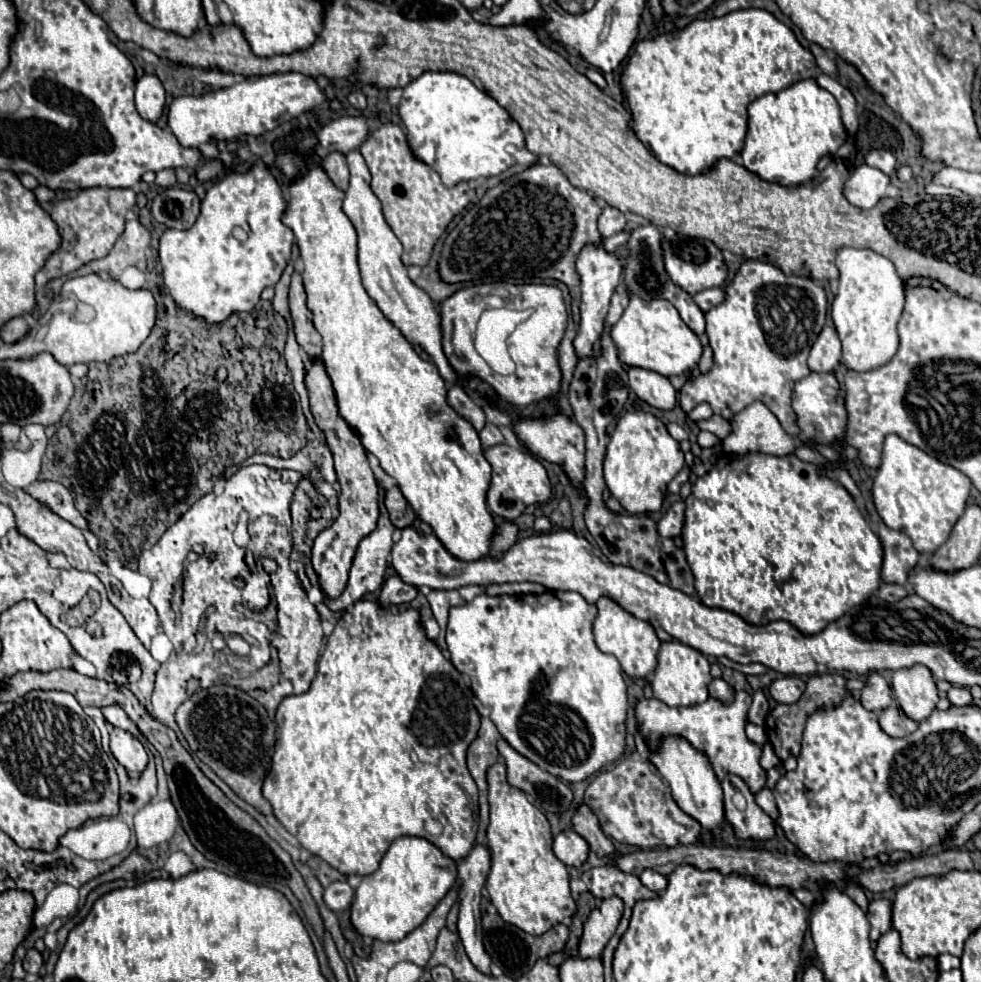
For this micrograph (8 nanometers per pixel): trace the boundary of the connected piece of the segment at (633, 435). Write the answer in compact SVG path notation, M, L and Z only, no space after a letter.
M626 413L618 419L614 433L606 445L604 481L618 503L632 515L654 513L662 509L666 487L674 475L684 467L684 453L680 443L672 439L666 425L652 413Z

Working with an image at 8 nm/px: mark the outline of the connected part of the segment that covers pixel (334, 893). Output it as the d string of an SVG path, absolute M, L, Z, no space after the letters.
M334 881L324 889L324 901L332 911L344 911L354 899L354 889L346 881Z

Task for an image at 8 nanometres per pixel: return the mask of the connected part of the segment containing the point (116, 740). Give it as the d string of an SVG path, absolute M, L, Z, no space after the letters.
M114 727L110 731L110 751L116 757L116 761L126 767L128 773L140 773L148 763L148 753L144 745L124 729Z

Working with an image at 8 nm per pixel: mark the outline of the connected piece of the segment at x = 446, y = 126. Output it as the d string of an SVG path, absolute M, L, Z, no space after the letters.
M426 71L412 83L404 87L404 95L398 107L400 119L406 125L408 143L418 159L436 169L446 187L452 187L460 181L472 181L478 177L494 177L504 173L516 163L514 155L508 151L508 145L516 149L524 147L524 135L518 123L502 109L486 91L480 91L468 77L450 73L450 71Z

